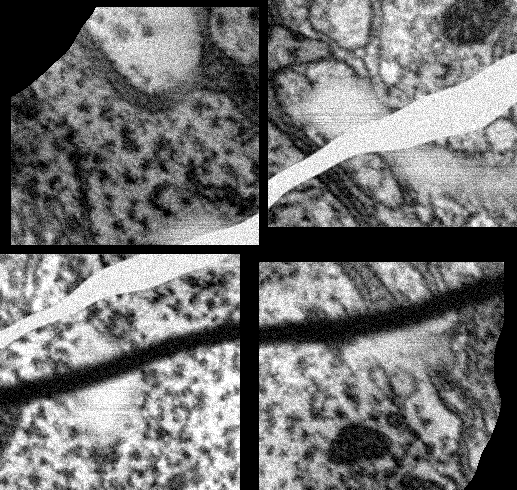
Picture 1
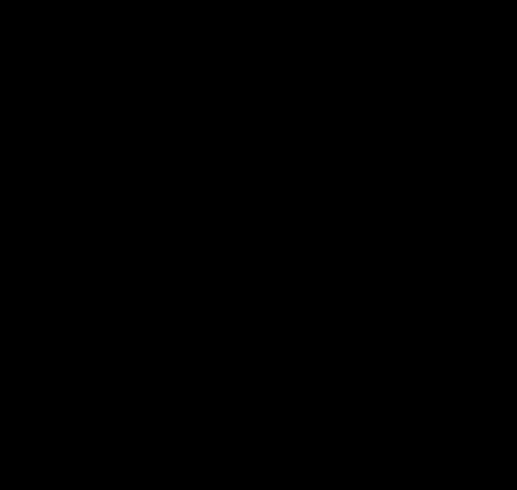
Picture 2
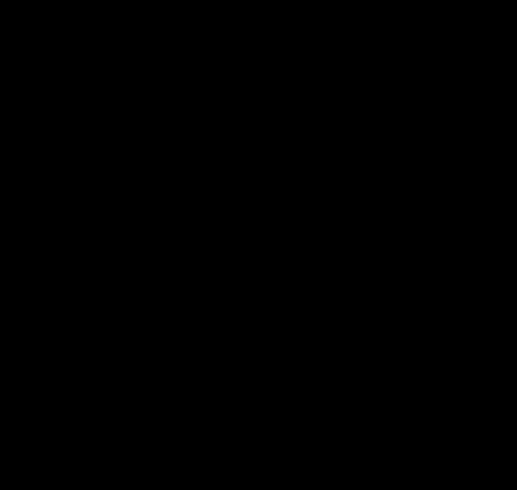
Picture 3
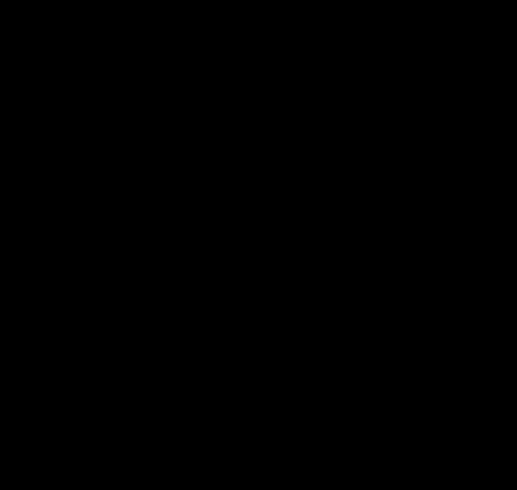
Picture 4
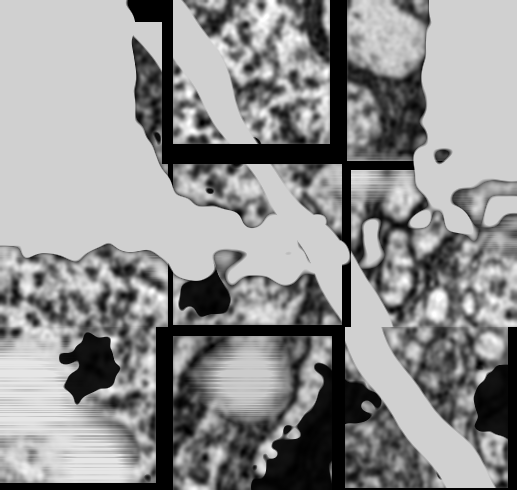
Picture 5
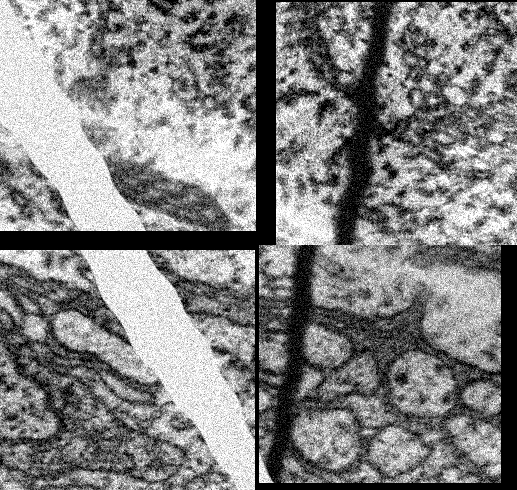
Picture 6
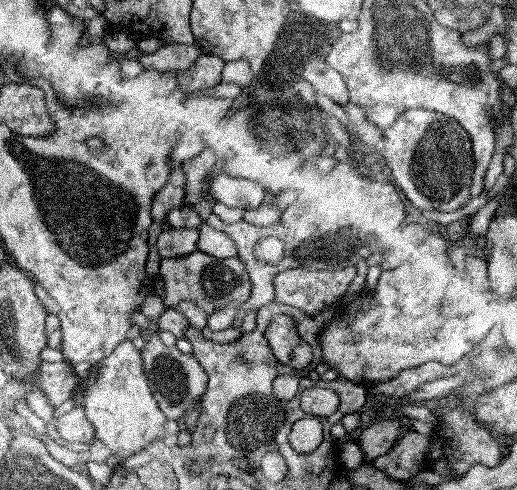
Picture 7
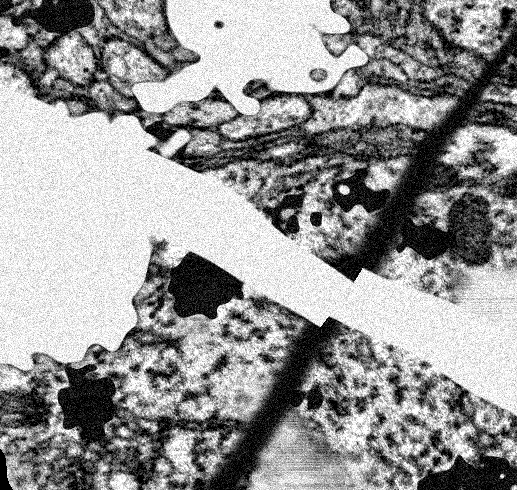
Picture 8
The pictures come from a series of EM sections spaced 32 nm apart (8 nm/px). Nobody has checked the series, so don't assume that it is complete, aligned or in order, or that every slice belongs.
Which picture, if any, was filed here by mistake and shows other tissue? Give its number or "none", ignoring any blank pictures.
7

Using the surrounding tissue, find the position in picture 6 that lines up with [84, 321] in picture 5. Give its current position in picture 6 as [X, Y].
[195, 68]

